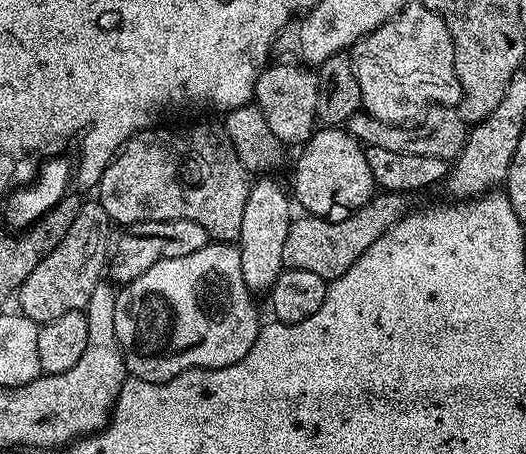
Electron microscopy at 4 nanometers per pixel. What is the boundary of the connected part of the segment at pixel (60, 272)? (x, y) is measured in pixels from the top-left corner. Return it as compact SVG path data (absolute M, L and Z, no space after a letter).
M98 200L84 201L83 207L64 239L43 257L17 291L18 309L25 317L40 324L57 320L65 312L86 311L93 288L101 284L109 262L109 239L113 234L111 217Z

